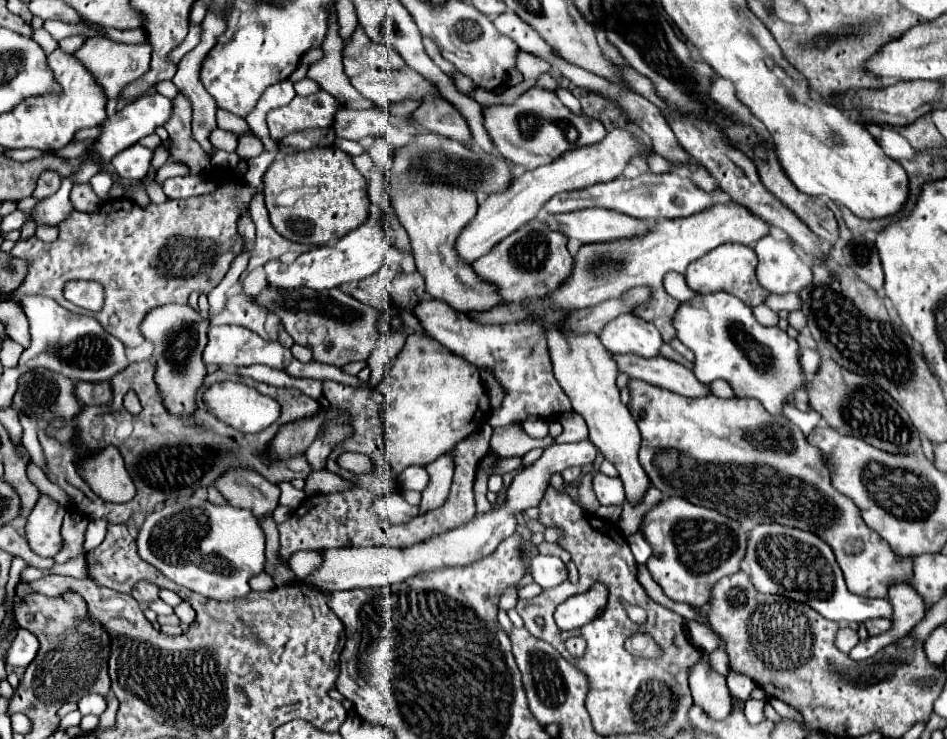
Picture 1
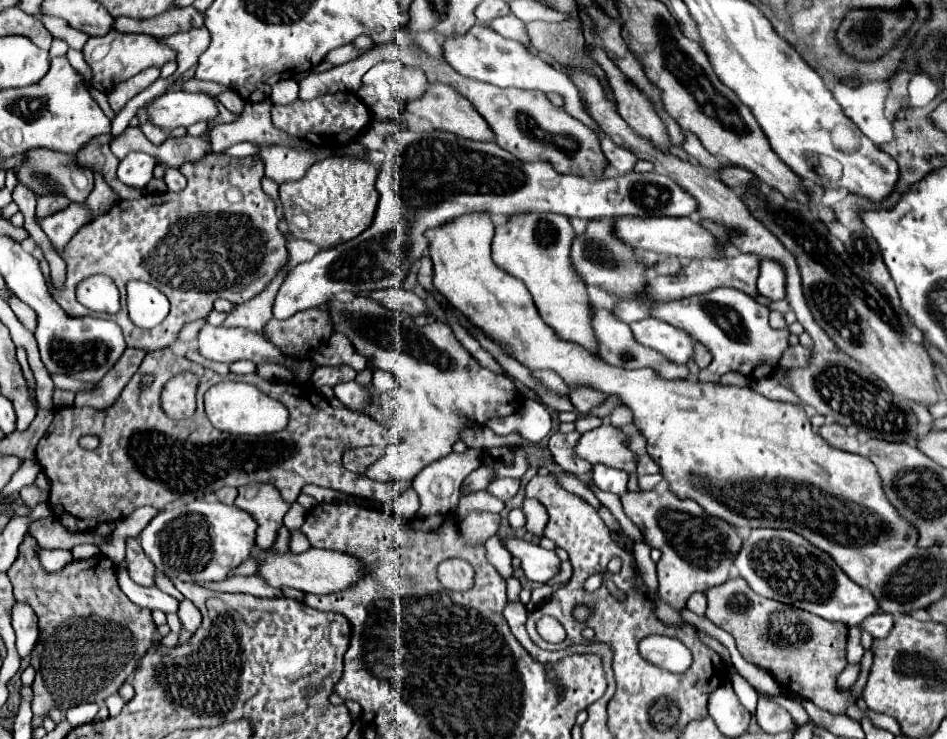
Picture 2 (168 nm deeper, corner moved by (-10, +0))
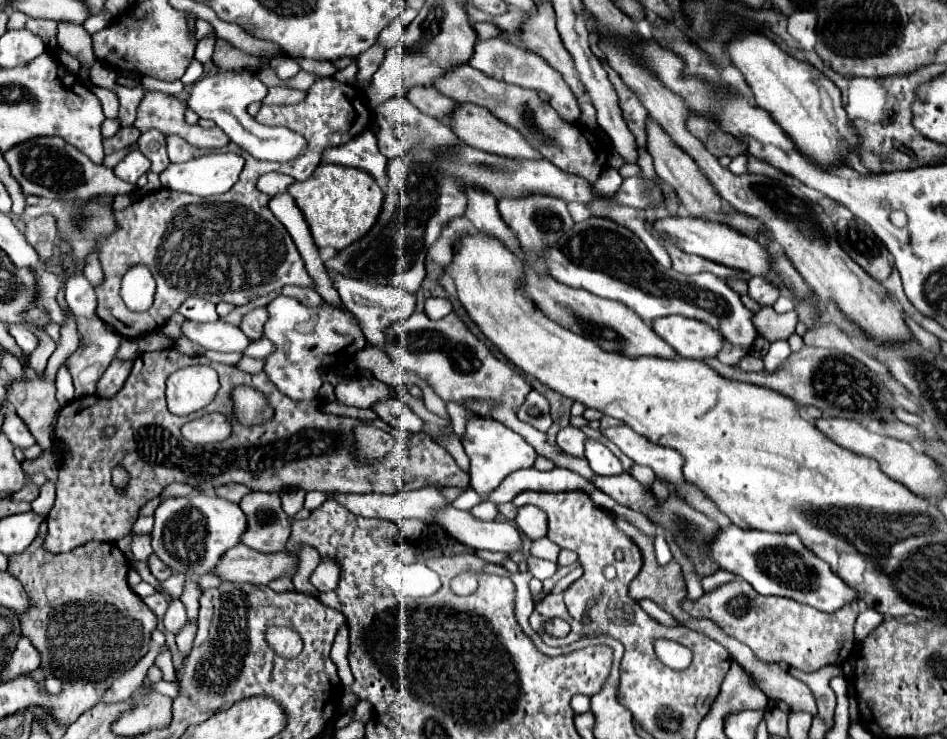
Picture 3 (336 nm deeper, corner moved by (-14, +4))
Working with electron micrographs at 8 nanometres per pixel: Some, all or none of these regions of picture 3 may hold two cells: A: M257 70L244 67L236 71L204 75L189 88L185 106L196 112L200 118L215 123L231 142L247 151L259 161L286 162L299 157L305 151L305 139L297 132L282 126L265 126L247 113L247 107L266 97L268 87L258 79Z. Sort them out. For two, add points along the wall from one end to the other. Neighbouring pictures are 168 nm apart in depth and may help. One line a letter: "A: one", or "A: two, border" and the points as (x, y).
A: one

